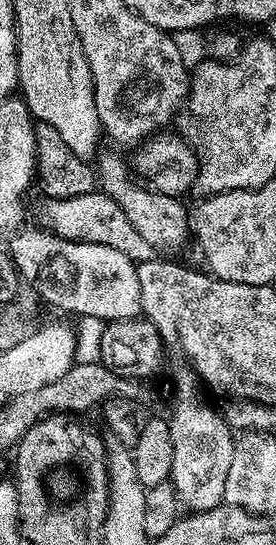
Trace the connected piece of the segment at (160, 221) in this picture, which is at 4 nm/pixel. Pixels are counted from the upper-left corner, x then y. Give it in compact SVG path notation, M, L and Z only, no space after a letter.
M99 152L96 157L96 181L101 192L106 193L128 215L128 223L152 243L155 251L178 249L192 233L192 217L181 205L182 201L172 195L159 193L153 187L142 186L143 182L132 172L131 166L118 153Z

